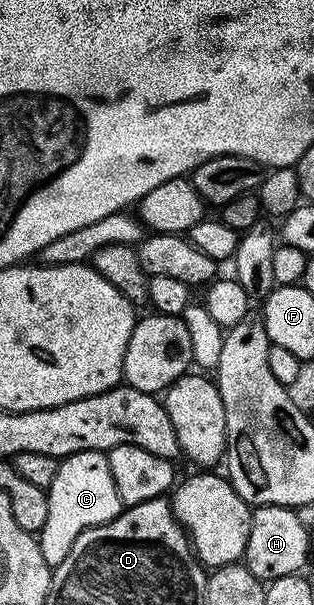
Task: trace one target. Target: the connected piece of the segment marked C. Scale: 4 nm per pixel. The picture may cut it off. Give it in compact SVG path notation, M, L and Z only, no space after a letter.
M81 451L65 456L59 462L56 477L46 491L46 500L48 517L37 540L44 561L51 565L64 561L68 549L72 549L72 541L76 541L76 537L80 537L84 529L104 525L124 509L123 501L116 493L116 485L112 481L110 460L101 451Z

